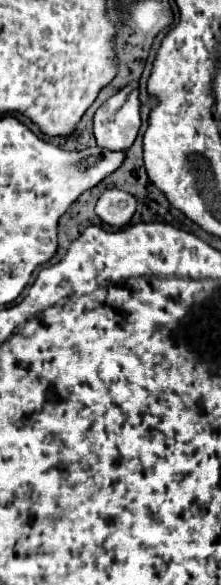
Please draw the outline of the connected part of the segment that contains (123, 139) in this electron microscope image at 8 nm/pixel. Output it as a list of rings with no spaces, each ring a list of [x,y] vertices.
[[[137,82],[121,88],[95,112],[97,146],[105,150],[127,150],[137,138],[141,126]]]

